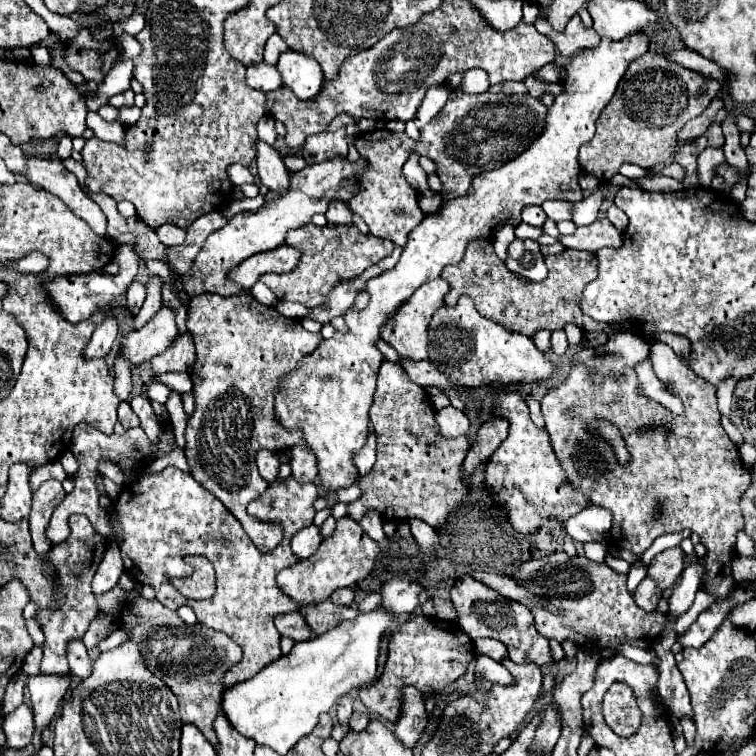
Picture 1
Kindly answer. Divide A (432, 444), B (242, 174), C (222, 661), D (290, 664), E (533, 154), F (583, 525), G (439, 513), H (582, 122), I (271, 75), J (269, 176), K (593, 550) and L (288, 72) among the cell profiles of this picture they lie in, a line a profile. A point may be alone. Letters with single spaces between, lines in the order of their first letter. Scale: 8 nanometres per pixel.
A G
B
C
D
E H
F
I
J
K
L

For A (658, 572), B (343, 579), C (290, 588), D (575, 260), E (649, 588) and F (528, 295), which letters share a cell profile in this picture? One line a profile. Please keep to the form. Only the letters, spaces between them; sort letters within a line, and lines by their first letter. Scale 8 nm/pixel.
A
B C
D F
E

